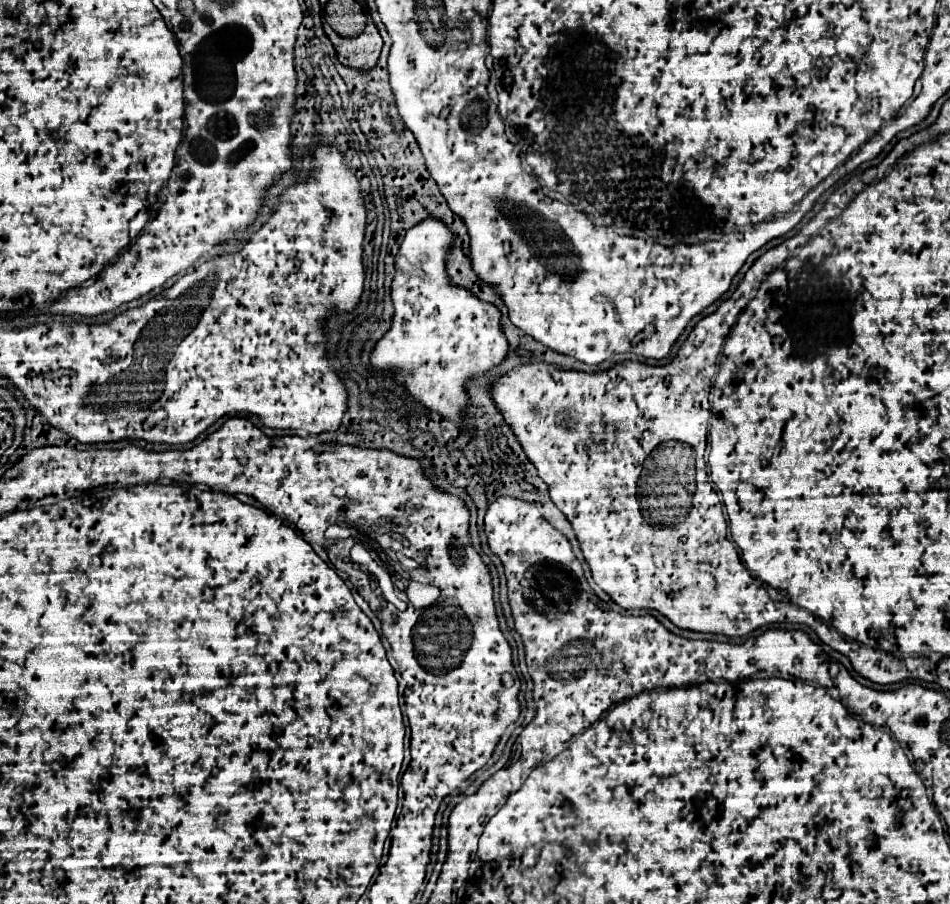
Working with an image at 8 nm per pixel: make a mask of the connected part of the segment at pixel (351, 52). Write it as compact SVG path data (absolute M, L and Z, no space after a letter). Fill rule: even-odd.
M323 24L325 34L329 36L331 44L337 50L337 58L343 66L355 68L355 70L369 70L375 68L381 48L383 48L383 38L375 24L367 24L365 32L355 38L341 38L331 30L329 24Z

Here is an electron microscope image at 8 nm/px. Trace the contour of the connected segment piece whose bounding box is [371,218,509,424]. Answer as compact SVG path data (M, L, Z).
M427 218L421 224L407 230L403 244L397 254L397 276L391 284L391 298L395 306L395 316L391 330L383 336L387 340L379 340L371 360L379 368L397 368L393 378L409 390L415 398L425 400L423 404L429 410L437 410L447 420L461 424L461 408L469 402L469 396L465 392L465 382L469 376L475 376L479 372L487 372L495 366L499 366L507 356L507 338L501 330L499 318L501 312L487 302L481 302L475 298L469 290L451 286L447 272L445 272L445 256L451 248L453 234L447 230L447 226L435 218Z

